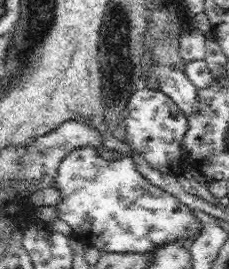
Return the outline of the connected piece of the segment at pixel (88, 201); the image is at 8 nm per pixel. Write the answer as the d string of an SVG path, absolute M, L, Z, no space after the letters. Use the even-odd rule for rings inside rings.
M83 147L77 148L71 151L63 161L59 164L57 168L57 173L54 179L54 187L59 189L61 195L61 201L56 205L56 210L58 217L69 224L72 229L72 233L86 245L91 245L96 247L100 252L109 252L109 253L123 253L123 252L137 252L143 253L148 252L153 249L155 246L165 244L169 241L176 241L177 238L189 237L189 235L199 235L201 224L199 220L195 217L193 210L189 209L186 205L183 205L183 202L179 201L172 193L161 189L159 186L147 181L137 170L133 158L126 156L120 160L105 160L97 154L97 148L93 147Z

